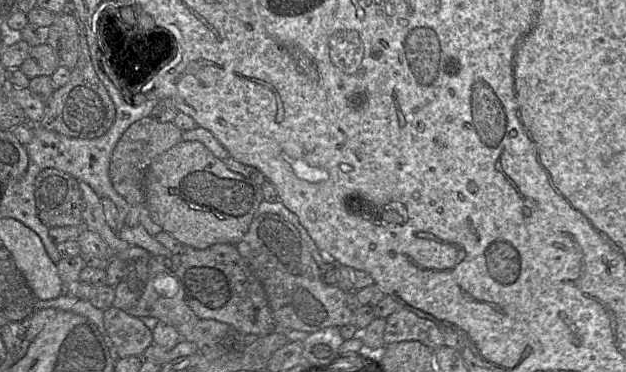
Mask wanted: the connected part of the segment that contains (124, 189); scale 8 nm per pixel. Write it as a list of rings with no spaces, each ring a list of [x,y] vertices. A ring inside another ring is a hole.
[[[150,116],[135,121],[122,134],[112,152],[109,176],[116,192],[132,206],[125,219],[126,226],[140,224],[138,209],[133,206],[144,204],[143,179],[147,168],[157,156],[181,141],[182,131],[173,122],[161,123]]]

